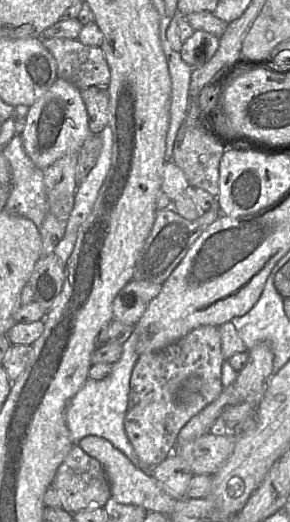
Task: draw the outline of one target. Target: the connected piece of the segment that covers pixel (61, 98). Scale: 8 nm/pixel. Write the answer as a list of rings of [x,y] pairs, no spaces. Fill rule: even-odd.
[[[57,78],[47,92],[29,107],[21,139],[26,154],[43,170],[65,155],[78,153],[91,134],[81,91]]]

